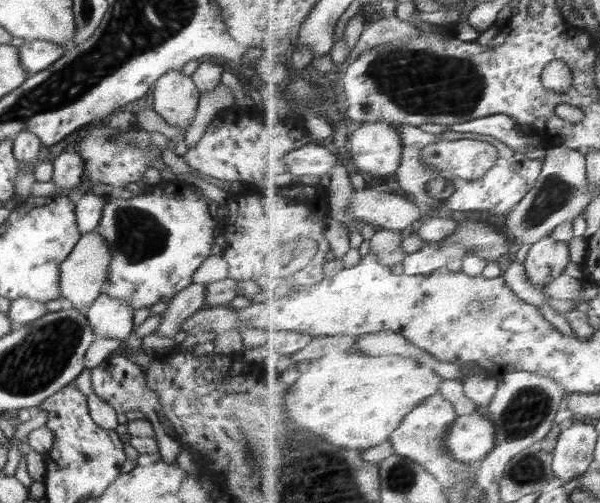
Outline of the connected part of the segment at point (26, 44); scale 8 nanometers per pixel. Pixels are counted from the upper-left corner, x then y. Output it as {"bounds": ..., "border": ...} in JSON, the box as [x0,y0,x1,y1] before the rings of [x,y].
{"bounds":[18,40,66,76],"border":[[[25,40],[18,47],[19,60],[27,75],[31,76],[53,65],[55,60],[61,59],[66,48],[59,44],[43,40]]]}

